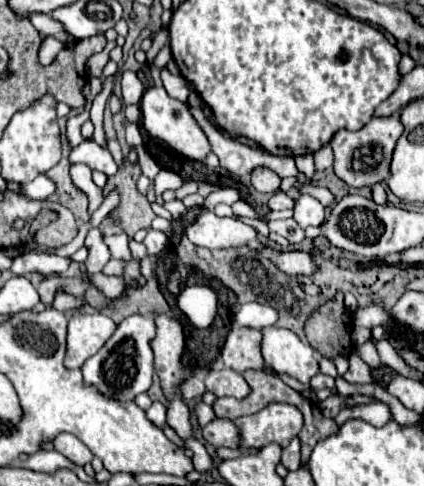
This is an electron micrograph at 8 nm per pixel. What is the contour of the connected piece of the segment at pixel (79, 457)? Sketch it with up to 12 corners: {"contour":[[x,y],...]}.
{"contour":[[70,434],[54,440],[54,450],[76,466],[88,464],[92,452]]}

